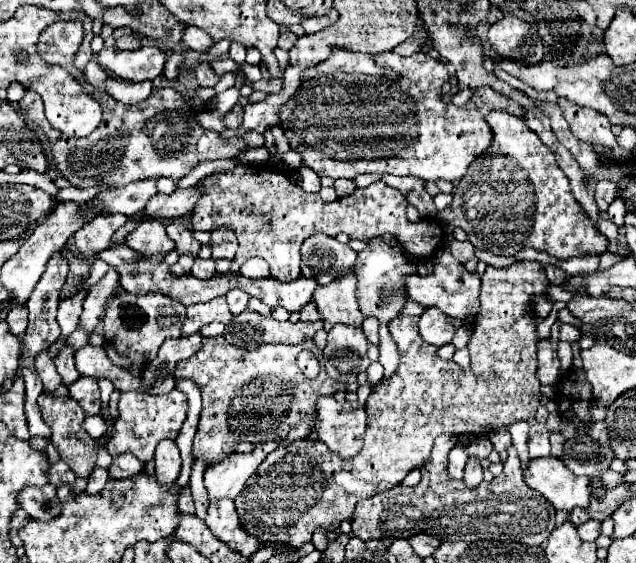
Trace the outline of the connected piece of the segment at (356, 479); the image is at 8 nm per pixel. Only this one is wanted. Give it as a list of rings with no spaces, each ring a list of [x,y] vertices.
[[[519,261],[511,267],[497,269],[487,267],[483,273],[481,287],[481,313],[473,321],[473,337],[469,341],[471,365],[461,369],[459,365],[437,355],[437,349],[425,343],[417,329],[417,315],[401,315],[389,323],[389,331],[399,347],[401,363],[395,375],[373,387],[365,407],[367,407],[367,431],[361,453],[351,459],[335,455],[325,443],[301,439],[289,445],[277,447],[267,459],[259,465],[255,475],[247,479],[245,489],[235,499],[235,511],[239,515],[241,527],[257,537],[263,545],[285,543],[289,547],[301,547],[309,543],[315,529],[335,531],[341,521],[349,521],[355,509],[355,503],[367,499],[379,491],[387,491],[403,481],[411,469],[423,467],[431,455],[435,437],[441,433],[453,435],[473,435],[485,437],[495,429],[509,427],[515,421],[531,421],[539,407],[539,379],[537,379],[537,327],[533,313],[533,299],[547,293],[549,281],[545,277],[545,267],[539,261]]]

